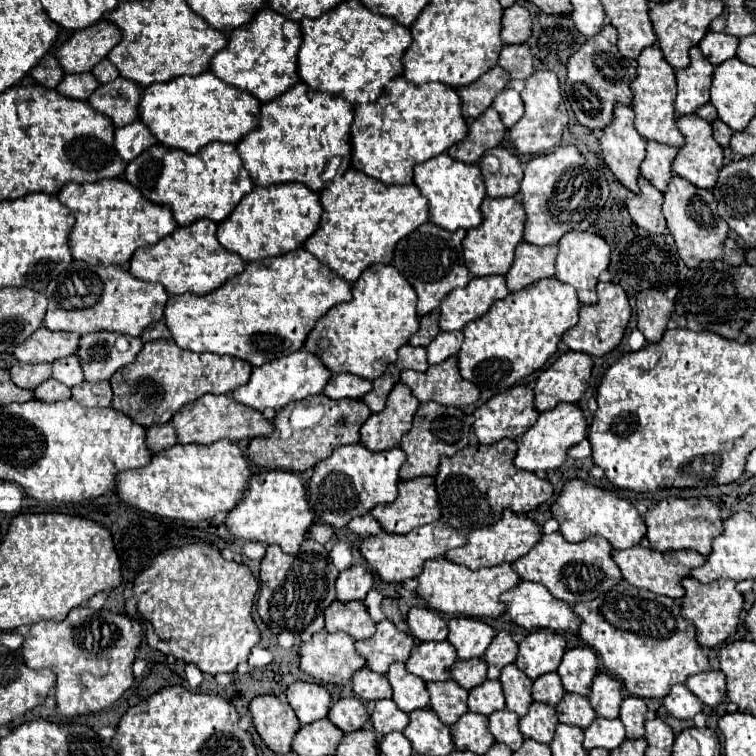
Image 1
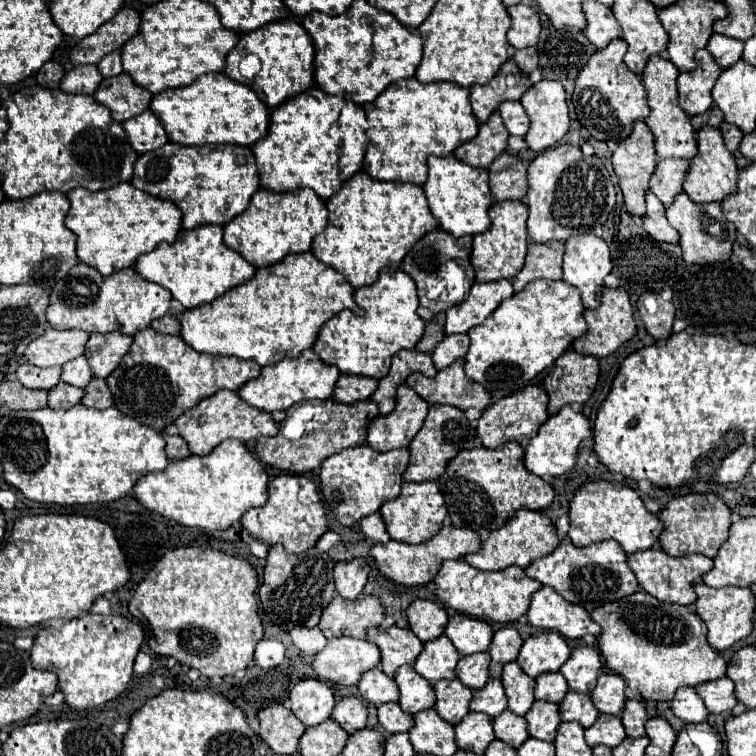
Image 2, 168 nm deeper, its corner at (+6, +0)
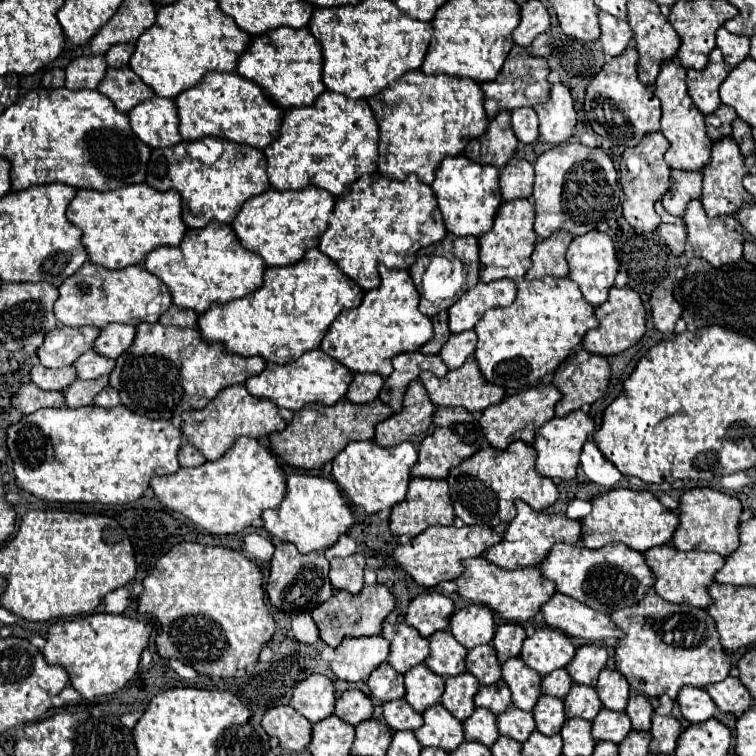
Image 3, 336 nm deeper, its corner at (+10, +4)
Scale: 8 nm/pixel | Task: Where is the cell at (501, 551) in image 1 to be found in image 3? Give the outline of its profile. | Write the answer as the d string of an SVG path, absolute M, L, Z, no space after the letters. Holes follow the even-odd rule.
M517 500L517 514L509 522L503 540L499 544L491 546L483 554L483 558L487 558L489 562L493 562L495 566L505 568L505 570L509 570L509 568L521 568L521 566L537 566L557 542L577 544L579 536L581 536L581 526L579 526L577 520L571 520L565 514L533 512L533 508L527 502Z

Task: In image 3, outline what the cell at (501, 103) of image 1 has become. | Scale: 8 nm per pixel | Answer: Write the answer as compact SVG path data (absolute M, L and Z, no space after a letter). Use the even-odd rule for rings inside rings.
M521 108L521 110L511 110L511 126L515 136L525 142L531 144L537 140L537 114L533 108Z

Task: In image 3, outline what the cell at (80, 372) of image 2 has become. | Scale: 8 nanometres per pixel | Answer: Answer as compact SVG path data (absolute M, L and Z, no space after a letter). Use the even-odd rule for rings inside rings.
M89 350L89 352L81 354L81 358L77 358L77 362L73 366L77 370L77 378L85 380L85 378L97 378L97 376L109 374L115 366L115 360L103 358L103 356Z

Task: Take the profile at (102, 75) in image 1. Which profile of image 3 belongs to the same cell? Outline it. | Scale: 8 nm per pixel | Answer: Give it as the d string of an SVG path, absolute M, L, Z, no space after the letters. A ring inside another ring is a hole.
M127 42L127 44L115 44L115 46L111 46L109 52L105 54L107 66L109 66L109 68L127 66L131 54L133 54L133 44L131 44L131 42Z

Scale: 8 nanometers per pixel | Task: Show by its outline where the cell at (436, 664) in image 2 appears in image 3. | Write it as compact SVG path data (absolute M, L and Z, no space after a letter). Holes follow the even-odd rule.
M449 630L435 632L429 638L431 654L425 658L425 666L439 676L457 676L465 672L465 656L467 650L453 638Z

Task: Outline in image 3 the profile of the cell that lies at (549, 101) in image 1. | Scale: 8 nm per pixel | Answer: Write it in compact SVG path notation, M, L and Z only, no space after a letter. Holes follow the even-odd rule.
M561 82L551 86L549 100L541 106L535 106L535 112L539 116L539 140L547 144L565 142L577 124L571 92Z

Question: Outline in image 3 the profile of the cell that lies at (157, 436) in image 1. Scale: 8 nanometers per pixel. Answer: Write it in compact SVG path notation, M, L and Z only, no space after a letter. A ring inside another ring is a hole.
M189 442L181 444L181 450L179 450L179 464L181 466L201 466L203 462L205 462L205 458L197 448L193 448Z

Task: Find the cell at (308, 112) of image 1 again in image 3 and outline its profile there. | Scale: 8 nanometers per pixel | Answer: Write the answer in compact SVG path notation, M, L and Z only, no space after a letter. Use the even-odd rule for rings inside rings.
M325 90L311 106L285 110L279 138L263 148L269 182L275 190L317 186L339 196L355 178L377 170L377 144L379 128L367 100L349 100L343 94Z

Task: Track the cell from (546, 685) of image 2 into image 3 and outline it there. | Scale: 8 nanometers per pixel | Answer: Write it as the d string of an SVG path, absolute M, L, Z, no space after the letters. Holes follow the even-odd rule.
M559 668L551 674L547 674L543 680L541 680L541 694L547 694L547 696L557 696L557 698L565 698L565 694L569 692L573 680L571 676L567 674L565 668Z

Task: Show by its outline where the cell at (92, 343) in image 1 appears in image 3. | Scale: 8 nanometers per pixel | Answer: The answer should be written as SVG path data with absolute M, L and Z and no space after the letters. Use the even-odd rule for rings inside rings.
M109 324L101 330L99 338L93 342L93 352L105 356L105 358L117 358L123 354L135 338L135 326L129 324Z

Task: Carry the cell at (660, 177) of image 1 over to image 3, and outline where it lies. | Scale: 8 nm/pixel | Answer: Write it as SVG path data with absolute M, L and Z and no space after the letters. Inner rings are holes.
M671 170L669 194L661 198L663 208L673 216L683 216L689 200L701 196L701 174L687 170Z

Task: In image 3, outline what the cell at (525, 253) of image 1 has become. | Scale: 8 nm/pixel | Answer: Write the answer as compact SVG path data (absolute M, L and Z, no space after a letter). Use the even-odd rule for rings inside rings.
M565 230L553 232L547 240L539 240L531 254L531 268L525 274L525 280L545 278L545 276L567 276L567 260L565 252L573 236Z

